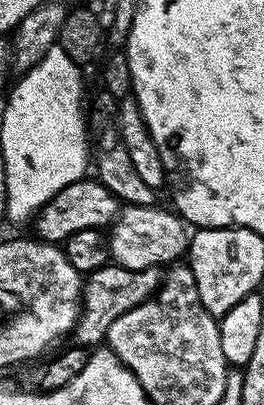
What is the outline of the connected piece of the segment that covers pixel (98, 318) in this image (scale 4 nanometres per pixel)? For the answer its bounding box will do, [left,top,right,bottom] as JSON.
[74,263,161,347]

